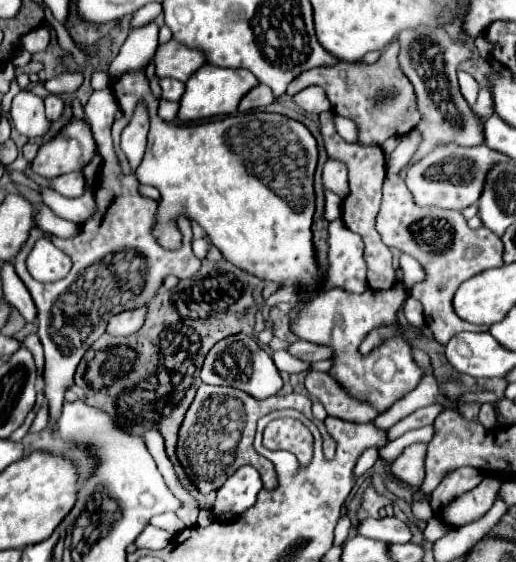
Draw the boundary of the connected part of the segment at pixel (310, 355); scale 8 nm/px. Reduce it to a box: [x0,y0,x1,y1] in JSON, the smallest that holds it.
[288,340,334,362]

